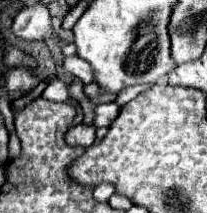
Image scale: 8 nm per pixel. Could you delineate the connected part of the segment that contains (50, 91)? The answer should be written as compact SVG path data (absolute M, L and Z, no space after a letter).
M59 79L49 84L43 91L42 96L55 102L66 102L71 98L68 85Z

